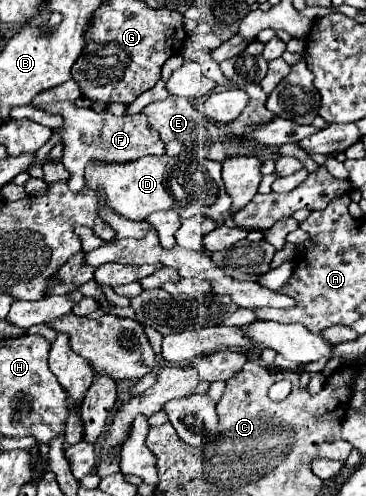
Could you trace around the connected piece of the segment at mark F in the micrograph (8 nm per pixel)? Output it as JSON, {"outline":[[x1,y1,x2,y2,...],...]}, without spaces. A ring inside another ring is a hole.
{"outline":[[62,101,58,105,40,105,38,109,46,113,60,115,64,119,60,131,64,151,62,151,62,163,70,171,70,189,80,191,84,185,84,167,88,165,90,159,98,161,108,161,108,163,126,163,134,161,144,155,162,155,164,147,158,139,158,135,148,129,146,117,142,113,138,115,124,115,124,117,114,117,110,113,96,113,92,109,76,107,70,101]]}

